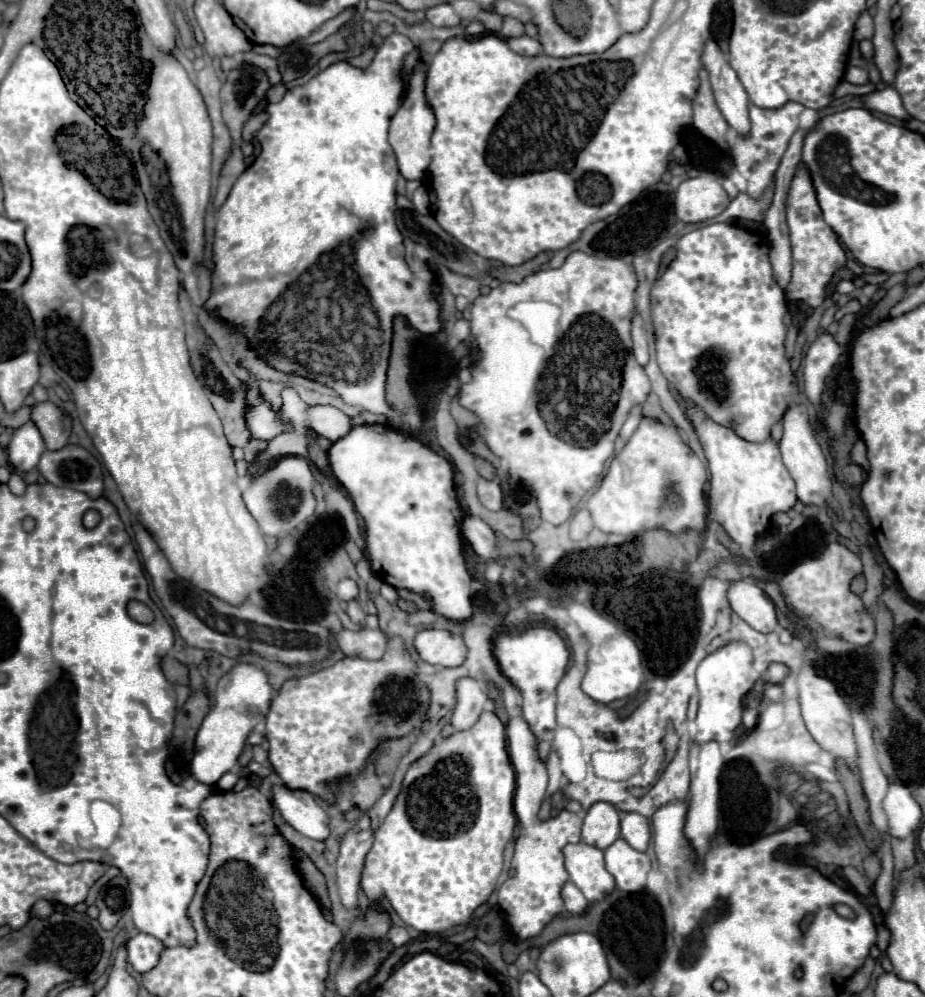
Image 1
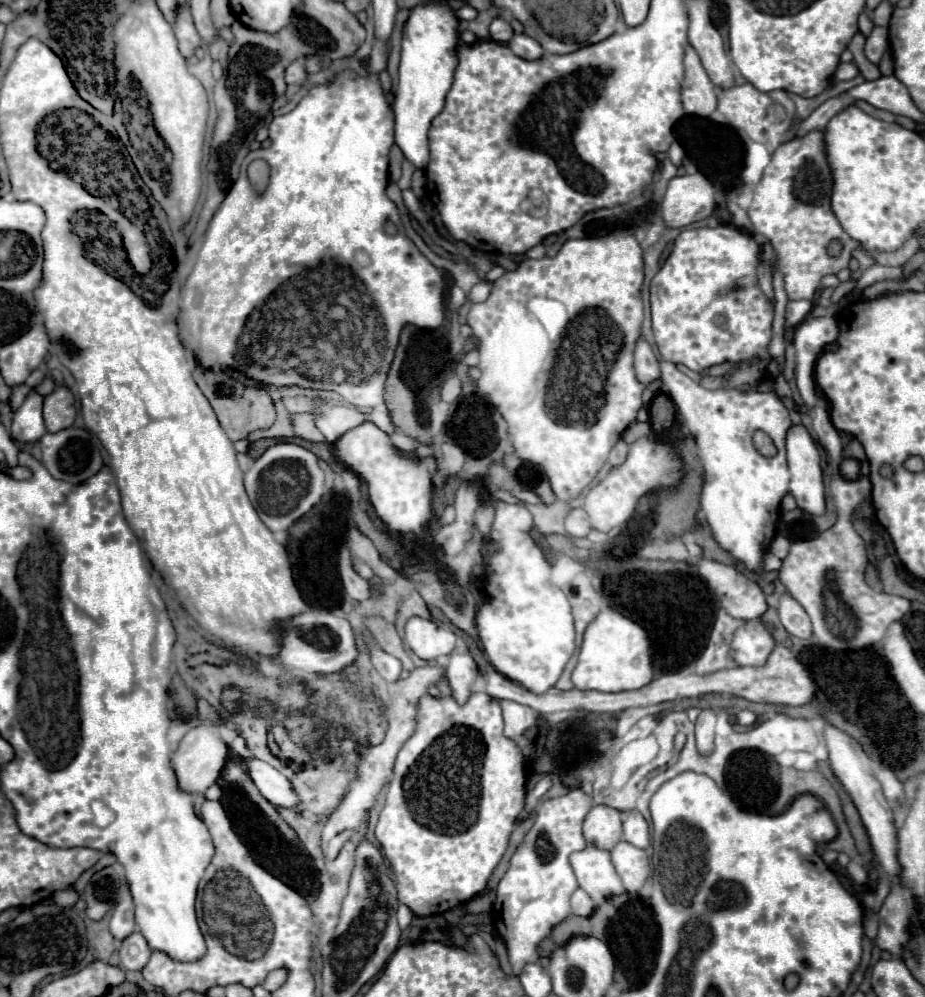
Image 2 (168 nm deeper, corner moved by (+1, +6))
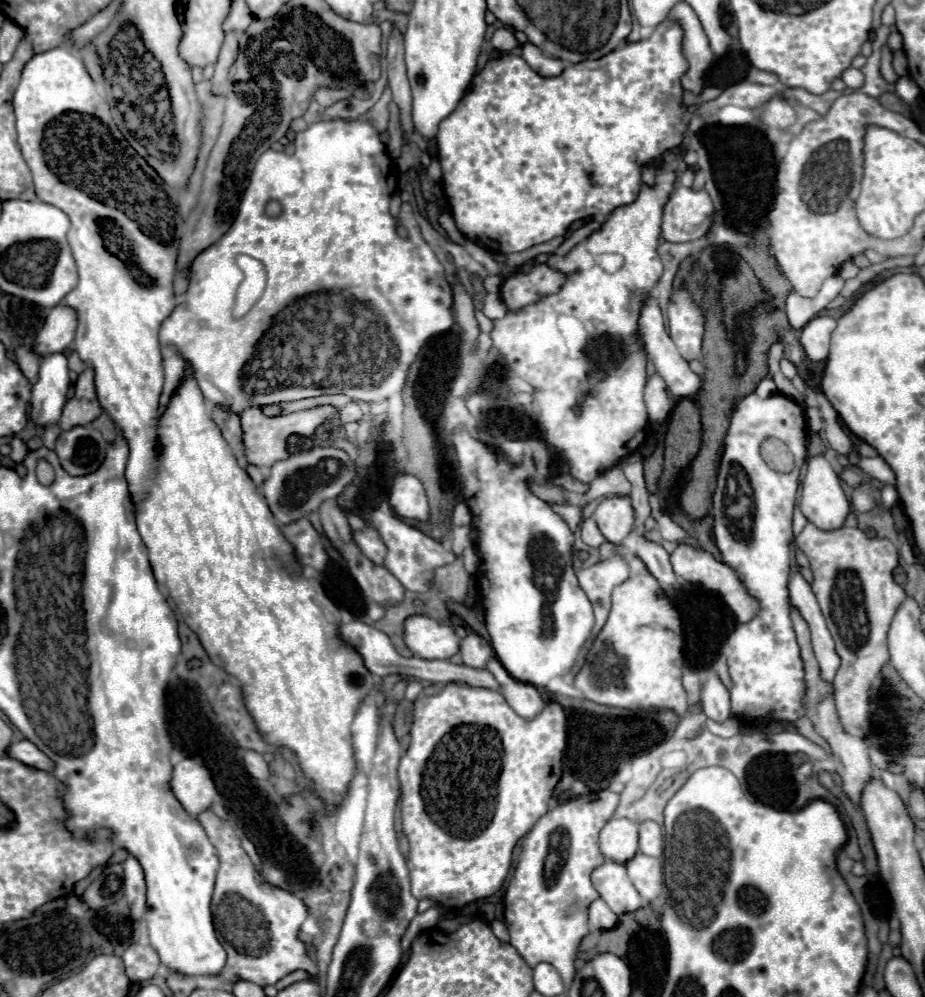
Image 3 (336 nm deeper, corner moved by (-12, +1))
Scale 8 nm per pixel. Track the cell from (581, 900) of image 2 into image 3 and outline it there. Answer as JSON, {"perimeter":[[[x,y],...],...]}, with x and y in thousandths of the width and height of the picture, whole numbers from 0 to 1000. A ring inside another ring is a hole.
{"perimeter":[[[644,902],[638,908],[638,928],[640,932],[662,932],[668,926],[668,918],[651,904]]]}

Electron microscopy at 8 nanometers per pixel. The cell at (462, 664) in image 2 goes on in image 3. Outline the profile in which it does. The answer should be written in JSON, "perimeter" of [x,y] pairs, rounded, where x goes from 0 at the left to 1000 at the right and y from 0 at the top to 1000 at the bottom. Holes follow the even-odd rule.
{"perimeter":[[[506,635],[497,645],[497,655],[499,655],[502,667],[521,671],[534,653],[532,653],[532,647],[523,639],[515,635]]]}

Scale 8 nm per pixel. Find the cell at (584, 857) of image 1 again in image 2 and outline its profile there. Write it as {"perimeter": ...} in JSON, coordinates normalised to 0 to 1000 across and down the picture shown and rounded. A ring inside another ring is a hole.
{"perimeter":[[[635,849],[632,853],[619,855],[615,863],[626,889],[641,901],[643,907],[650,907],[658,899],[674,895],[671,881],[665,877],[656,853]]]}

